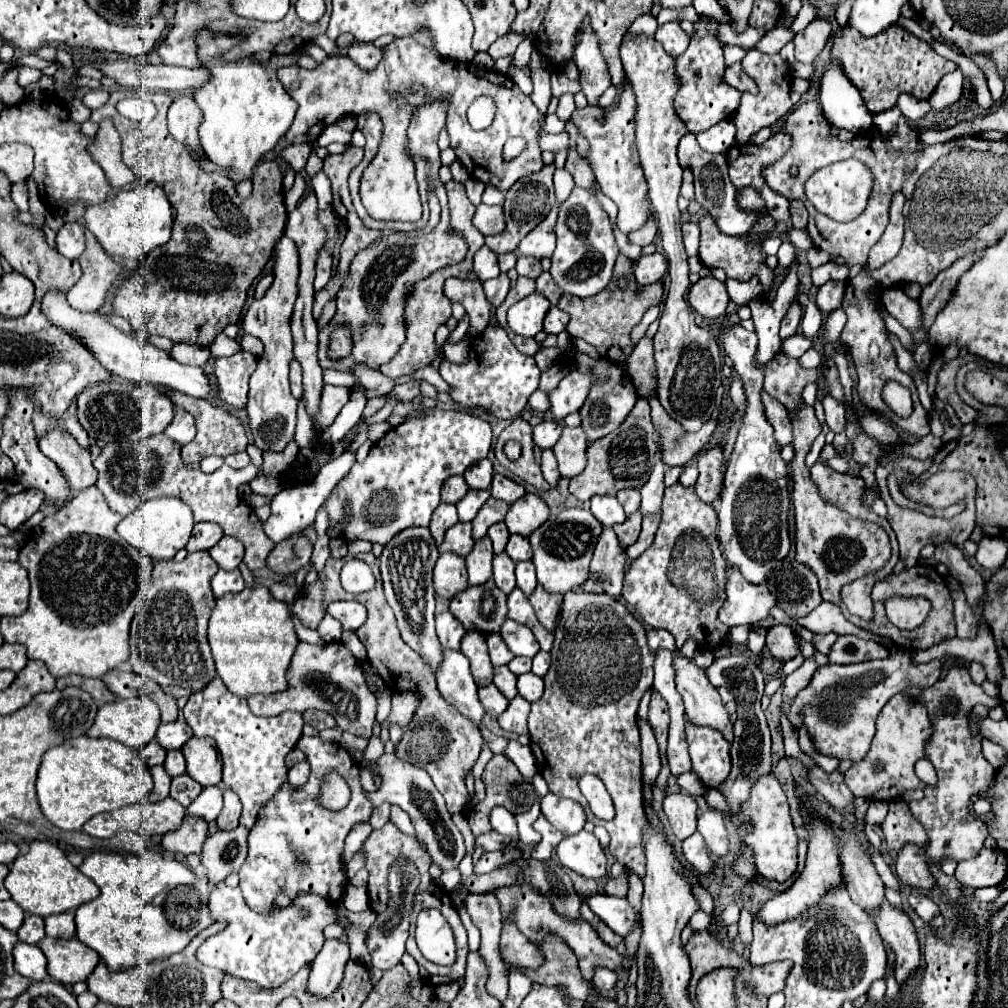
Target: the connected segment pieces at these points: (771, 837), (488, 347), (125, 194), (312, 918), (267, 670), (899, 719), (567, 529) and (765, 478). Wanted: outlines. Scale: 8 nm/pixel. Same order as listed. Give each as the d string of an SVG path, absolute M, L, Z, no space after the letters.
M776 778L758 780L756 786L752 788L750 800L742 806L742 814L740 816L730 814L730 820L732 822L744 822L744 820L754 822L754 832L748 834L746 842L754 848L756 866L758 866L758 872L764 878L776 880L776 882L786 882L786 880L790 880L794 876L794 872L798 868L798 854L796 854L798 836L796 836L796 832L792 828L786 796L784 796L784 792L782 792Z
M494 326L486 328L470 346L468 360L458 366L452 362L442 362L440 376L454 386L454 392L450 394L456 402L462 406L484 406L490 410L490 414L496 418L516 418L520 416L527 406L528 398L538 388L540 370L534 362L534 358L524 356L522 352L512 346L508 334L504 328Z
M142 184L132 190L120 190L110 196L106 202L90 206L84 214L88 230L98 238L100 246L112 258L128 258L138 260L146 256L150 250L164 246L170 240L172 232L172 206L164 194L164 190L154 184Z
M216 886L210 892L210 916L226 920L226 928L210 936L198 948L198 958L206 966L252 980L262 988L276 988L292 978L306 962L312 962L324 944L324 928L336 922L332 904L318 894L298 894L290 906L274 908L268 914L254 912L244 900L239 887Z
M266 586L244 588L238 594L224 594L216 600L210 616L208 642L216 662L216 672L236 696L272 694L286 688L286 668L298 646L288 604L276 600Z
M904 694L892 696L878 714L872 750L864 762L850 766L850 770L844 774L848 788L854 794L870 794L870 800L892 800L902 796L902 792L908 788L924 788L924 782L920 782L914 774L914 764L916 760L924 758L924 742L930 738L930 734L930 720L924 706L912 698L906 698Z
M564 508L550 520L546 520L538 530L530 534L530 544L534 550L532 562L536 566L538 584L542 584L552 594L566 594L570 590L580 590L588 578L588 566L596 540L604 526L584 508Z
M724 326L720 330L720 342L726 356L734 362L734 370L744 376L748 410L744 414L744 424L740 428L724 478L724 492L718 510L718 540L724 544L726 560L730 562L730 566L736 566L748 582L760 584L768 578L770 570L782 564L790 550L788 464L780 458L780 446L772 436L772 426L764 418L764 408L760 402L764 374L762 368L752 368L752 358L758 346L756 334L748 332L742 326Z

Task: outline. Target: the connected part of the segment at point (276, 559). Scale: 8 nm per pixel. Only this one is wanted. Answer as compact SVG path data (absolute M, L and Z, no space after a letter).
M302 531L295 532L292 538L274 546L268 554L266 566L278 574L294 574L310 564L310 556L312 544L302 535Z

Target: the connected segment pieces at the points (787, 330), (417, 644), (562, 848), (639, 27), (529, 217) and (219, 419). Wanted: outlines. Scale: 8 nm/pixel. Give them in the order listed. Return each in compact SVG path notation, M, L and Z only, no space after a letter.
M794 300L794 302L790 304L790 308L788 308L784 320L782 320L782 326L780 326L780 338L784 340L784 338L796 334L796 328L798 328L800 320L802 320L802 304L800 304L798 300Z
M412 526L394 534L380 554L380 572L384 582L384 594L390 608L396 614L404 642L416 650L424 662L436 670L440 664L440 642L434 632L434 588L432 568L438 560L438 548L426 526Z
M582 830L574 836L566 836L556 846L556 856L562 866L574 870L584 878L606 876L606 856L594 834Z
M646 14L646 16L636 18L636 22L630 26L630 30L628 30L626 36L628 36L630 40L632 40L632 38L654 38L656 28L658 28L656 18L652 18L650 14Z
M544 166L540 172L534 172L534 174L528 174L528 176L520 178L506 192L506 200L504 200L506 230L502 234L486 238L486 246L492 252L496 252L496 254L514 252L518 248L518 242L548 216L548 210L552 210L552 206L556 204L556 192L554 192L554 184L552 184L552 174L554 174L554 166Z
M168 390L166 396L174 402L174 406L178 408L184 408L186 412L190 412L194 418L196 418L196 428L198 428L198 434L196 438L182 446L182 458L186 464L190 466L196 466L200 464L206 456L220 456L220 458L226 458L228 454L234 454L234 452L244 452L246 450L246 444L248 444L248 438L246 438L246 432L244 432L244 426L242 422L228 414L226 410L218 408L218 406L212 406L210 402L204 402L204 400L194 400L194 398L188 398L186 394L180 394L180 392L174 392L174 390Z

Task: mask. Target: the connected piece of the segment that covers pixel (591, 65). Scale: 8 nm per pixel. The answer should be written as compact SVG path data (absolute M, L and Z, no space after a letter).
M586 16L582 24L584 24L584 28L576 36L572 60L580 70L578 82L582 86L582 92L588 98L588 104L596 104L600 94L604 94L604 90L612 86L610 70L608 70L608 64L600 50L600 40L590 26L590 18Z

